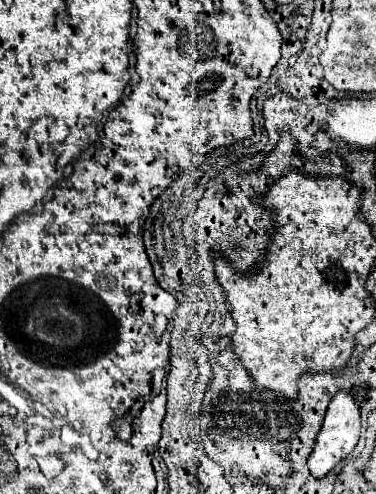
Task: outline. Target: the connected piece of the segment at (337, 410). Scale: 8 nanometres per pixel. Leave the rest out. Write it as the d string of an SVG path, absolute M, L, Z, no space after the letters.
M336 392L332 402L328 404L328 410L326 410L326 418L324 418L324 424L318 432L318 438L316 438L316 444L314 444L314 450L312 454L308 456L308 468L312 472L314 478L322 478L326 476L342 458L346 458L356 442L360 438L360 410L356 406L356 402L352 400L352 396L348 392Z

